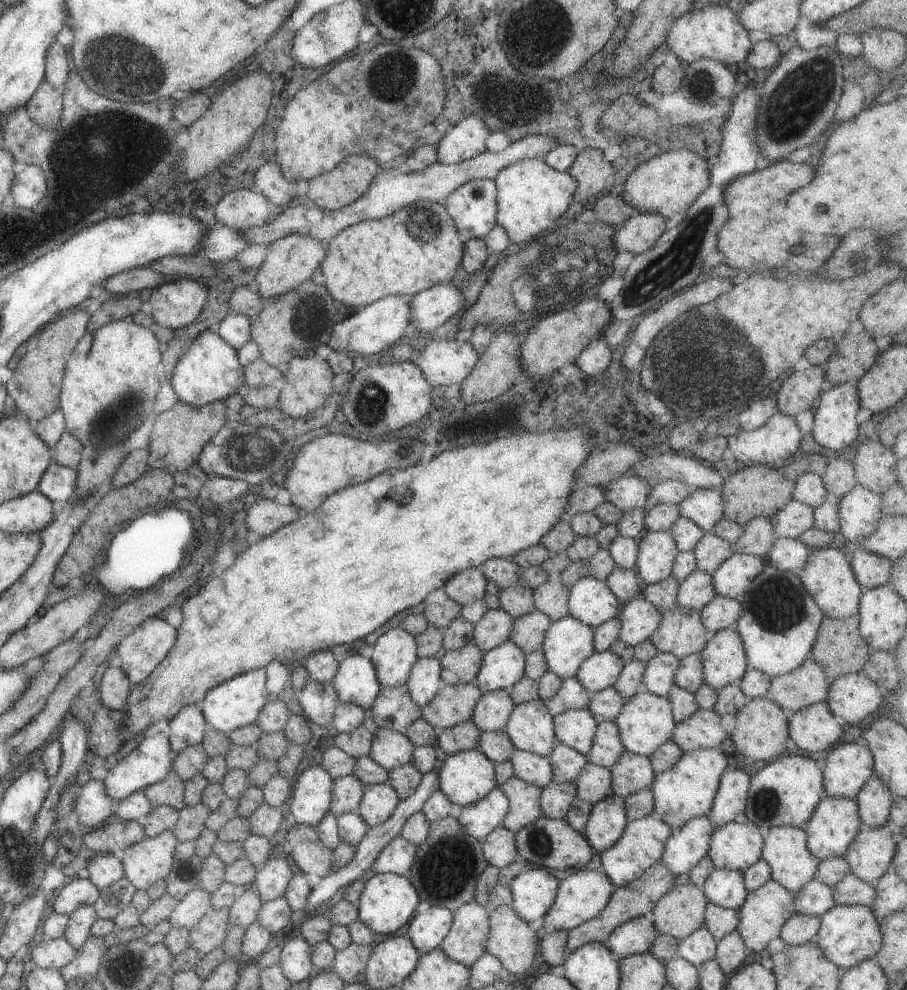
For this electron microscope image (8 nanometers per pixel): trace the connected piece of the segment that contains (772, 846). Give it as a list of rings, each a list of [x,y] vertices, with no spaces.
[[[787,826],[773,827],[762,840],[760,859],[769,866],[770,880],[794,894],[813,878],[820,861],[807,851],[806,835],[802,829]]]

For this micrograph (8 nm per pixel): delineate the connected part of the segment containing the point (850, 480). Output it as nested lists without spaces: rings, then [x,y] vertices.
[[[833,458],[826,463],[820,478],[828,495],[843,498],[849,490],[856,486],[852,462]]]

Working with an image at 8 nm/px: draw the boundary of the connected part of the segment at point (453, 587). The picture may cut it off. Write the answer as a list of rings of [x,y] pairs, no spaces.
[[[478,566],[455,574],[453,578],[449,578],[449,580],[443,584],[442,588],[445,596],[463,607],[475,600],[482,599],[485,593],[485,586],[487,586],[487,580],[485,580],[485,576],[481,574]]]

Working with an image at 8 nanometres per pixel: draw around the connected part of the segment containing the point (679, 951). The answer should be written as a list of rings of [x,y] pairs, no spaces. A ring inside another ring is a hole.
[[[703,927],[693,930],[693,933],[681,939],[675,948],[674,957],[681,958],[689,964],[698,967],[703,962],[714,958],[716,941],[711,934]]]

